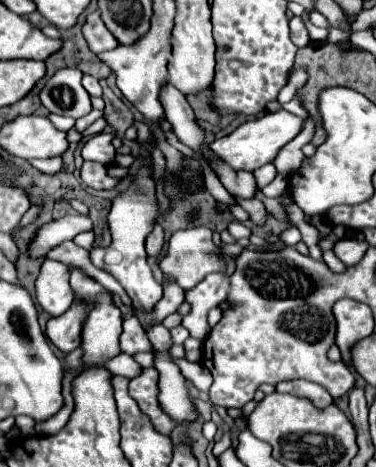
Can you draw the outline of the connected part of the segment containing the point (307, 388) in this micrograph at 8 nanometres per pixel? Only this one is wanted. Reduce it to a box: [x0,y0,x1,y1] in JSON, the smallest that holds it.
[276,379,334,408]

